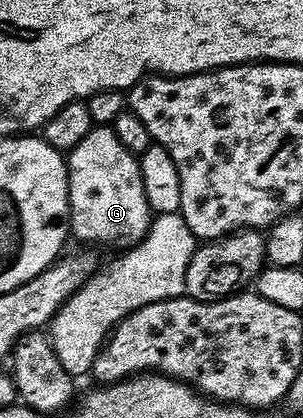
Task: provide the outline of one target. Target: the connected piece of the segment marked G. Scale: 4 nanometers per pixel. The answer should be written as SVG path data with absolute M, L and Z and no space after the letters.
M98 125L67 154L66 160L71 236L92 245L137 245L148 234L154 216L142 187L137 154L126 151L109 126Z

